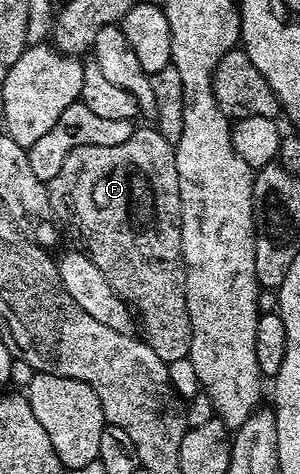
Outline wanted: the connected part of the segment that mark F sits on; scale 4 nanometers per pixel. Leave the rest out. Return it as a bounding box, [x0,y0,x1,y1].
[48,128,192,364]

